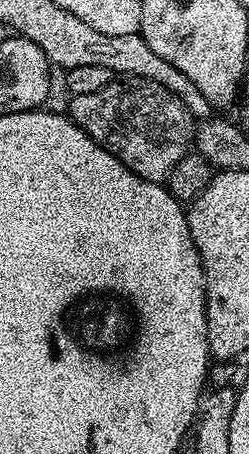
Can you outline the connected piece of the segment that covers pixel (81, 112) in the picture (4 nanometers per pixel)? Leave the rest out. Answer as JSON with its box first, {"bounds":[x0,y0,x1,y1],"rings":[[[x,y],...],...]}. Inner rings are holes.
{"bounds":[67,80,194,183],"rings":[[[114,80],[106,88],[98,88],[98,92],[90,92],[87,96],[71,95],[67,113],[70,115],[73,122],[94,139],[102,148],[106,148],[122,165],[127,166],[139,178],[145,178],[147,182],[163,183],[169,172],[174,168],[174,164],[178,164],[178,160],[182,160],[184,155],[189,153],[190,147],[194,142],[194,119],[190,111],[184,106],[183,100],[178,96],[174,96],[174,92],[166,92],[166,88],[162,88],[162,84],[154,84],[143,80]]]}

